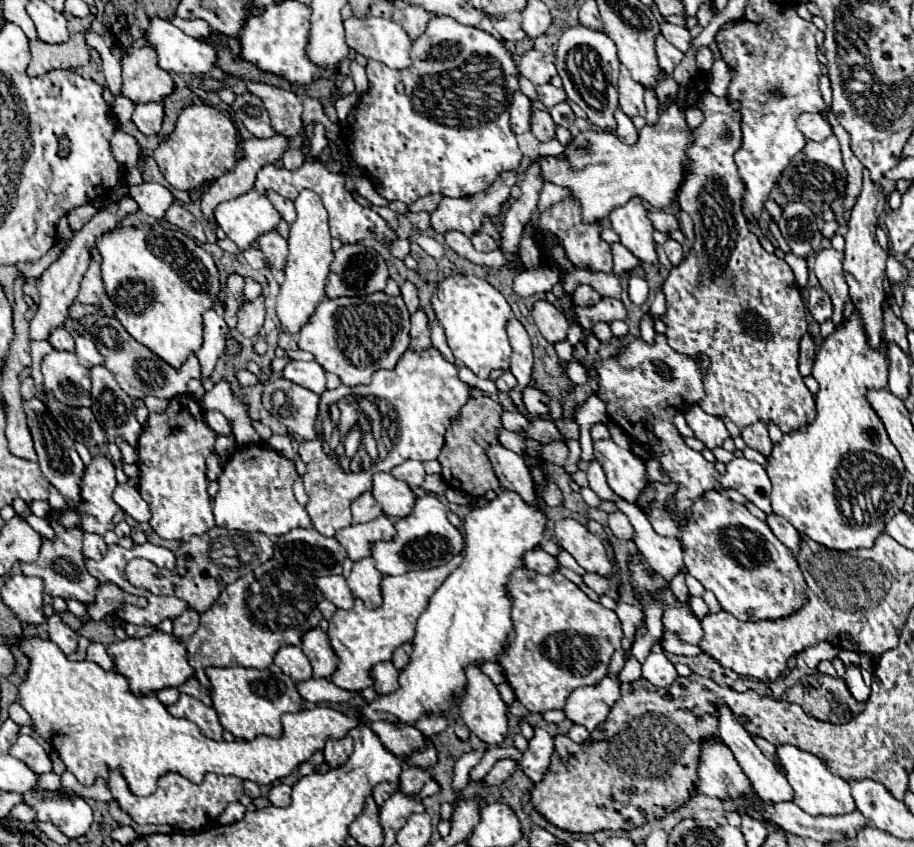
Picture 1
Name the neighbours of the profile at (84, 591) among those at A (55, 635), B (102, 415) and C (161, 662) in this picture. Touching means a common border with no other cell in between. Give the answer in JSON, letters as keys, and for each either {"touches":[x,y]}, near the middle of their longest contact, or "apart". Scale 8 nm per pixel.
{"A":"apart","B":"apart","C":"apart"}

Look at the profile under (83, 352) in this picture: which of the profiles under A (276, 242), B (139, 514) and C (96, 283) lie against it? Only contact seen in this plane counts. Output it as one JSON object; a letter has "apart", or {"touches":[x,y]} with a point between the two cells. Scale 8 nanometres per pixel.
{"A":"apart","B":"apart","C":"apart"}

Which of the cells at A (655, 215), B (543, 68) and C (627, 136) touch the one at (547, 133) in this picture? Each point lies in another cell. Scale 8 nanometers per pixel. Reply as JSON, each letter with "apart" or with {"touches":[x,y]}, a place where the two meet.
{"A":"apart","B":"apart","C":"apart"}

